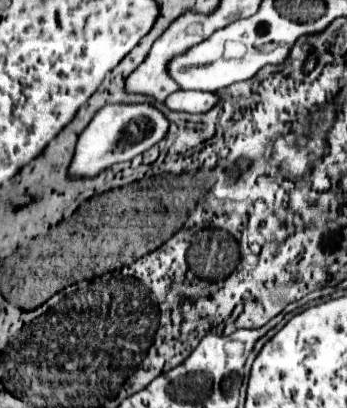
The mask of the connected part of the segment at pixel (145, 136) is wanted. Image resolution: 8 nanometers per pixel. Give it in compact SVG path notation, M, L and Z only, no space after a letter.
M148 103L106 105L94 115L90 125L80 133L76 153L68 167L68 175L80 179L96 177L102 171L110 169L112 165L130 161L136 155L148 151L166 135L166 131L168 131L168 119Z

